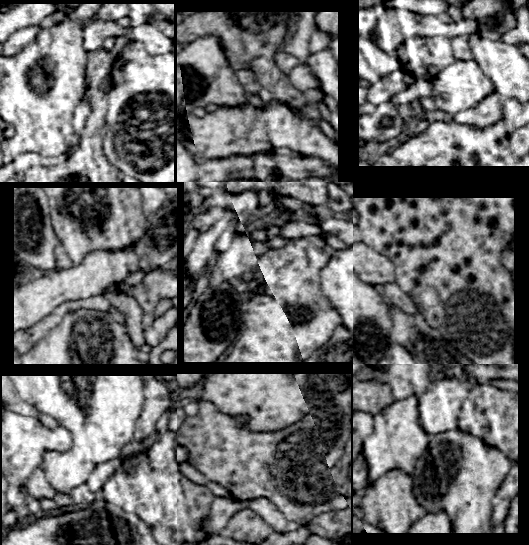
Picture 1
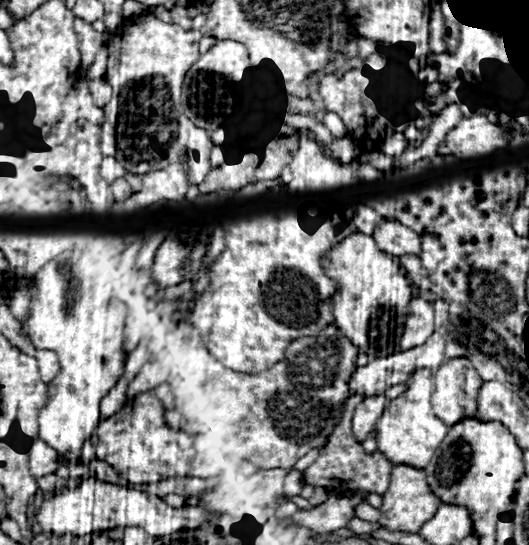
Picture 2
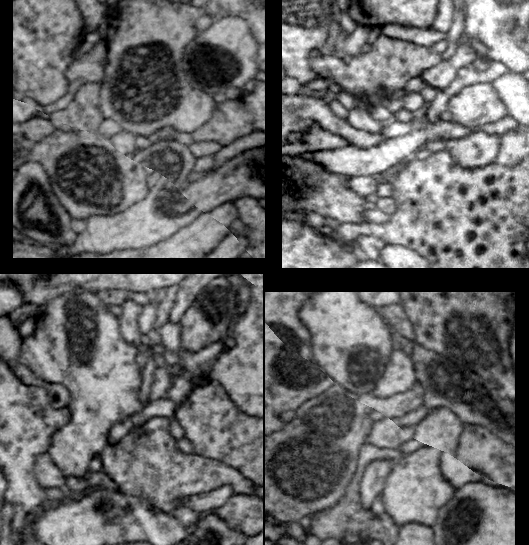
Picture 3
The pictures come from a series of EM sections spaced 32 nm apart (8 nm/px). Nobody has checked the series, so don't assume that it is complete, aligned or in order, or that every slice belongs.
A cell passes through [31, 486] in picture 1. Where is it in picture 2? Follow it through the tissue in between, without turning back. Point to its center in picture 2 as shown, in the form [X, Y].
[43, 460]

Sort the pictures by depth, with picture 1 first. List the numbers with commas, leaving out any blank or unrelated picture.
1, 3, 2

